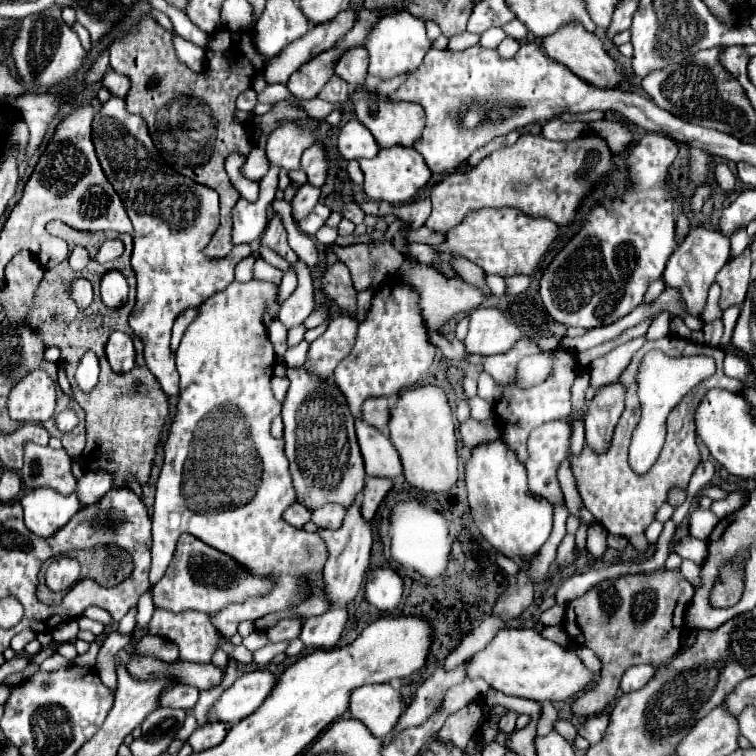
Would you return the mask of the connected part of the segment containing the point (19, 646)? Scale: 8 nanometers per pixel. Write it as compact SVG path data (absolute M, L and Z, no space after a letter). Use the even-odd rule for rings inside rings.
M24 630L12 638L10 648L12 648L16 654L20 654L20 652L24 652L24 646L26 646L30 640L34 640L36 636L35 632L32 632L31 630Z

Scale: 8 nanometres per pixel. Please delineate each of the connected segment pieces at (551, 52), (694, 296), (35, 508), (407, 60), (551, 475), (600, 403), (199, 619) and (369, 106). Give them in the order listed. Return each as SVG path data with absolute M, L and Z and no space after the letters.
M566 22L554 34L542 38L542 50L552 60L568 66L576 76L580 76L582 80L586 80L592 86L598 86L598 88L622 88L622 84L624 84L622 90L630 88L630 84L624 82L624 78L620 74L620 66L602 48L602 40L596 34L586 32L580 22Z
M692 228L684 242L672 252L666 270L662 274L662 280L666 286L680 290L684 302L688 304L688 312L698 316L702 312L702 306L706 304L706 294L710 284L714 282L714 276L718 270L728 262L730 258L730 238L720 234L718 230L708 230L708 228Z
M48 486L28 490L20 498L20 504L24 508L24 522L28 530L44 538L54 534L58 526L66 524L68 518L82 508L76 492L64 496Z
M392 10L392 12L386 12L370 28L370 34L366 40L366 50L370 52L368 74L388 80L388 78L394 78L404 72L414 72L420 66L426 52L430 50L430 40L426 36L426 28L420 18L412 16L408 10Z
M566 420L536 428L528 438L526 472L530 490L552 504L562 502L562 490L556 480L556 468L570 450L570 428Z
M618 382L598 390L594 400L590 402L588 414L584 418L584 428L586 428L586 446L594 454L602 454L610 446L614 426L622 410L624 410L624 390L622 386L618 386Z
M154 608L148 634L158 634L176 642L180 660L188 662L210 662L212 652L218 648L216 628L204 612L196 610L170 612Z
M358 84L352 92L352 108L356 118L372 132L372 136L376 138L376 142L386 148L386 146L412 146L420 134L422 134L422 126L424 126L424 110L420 104L414 102L392 102L390 98L380 96L374 90L368 90L364 84Z

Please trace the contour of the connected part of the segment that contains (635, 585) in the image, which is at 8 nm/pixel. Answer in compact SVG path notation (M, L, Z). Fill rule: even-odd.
M660 570L654 574L602 582L566 606L562 624L568 636L596 652L602 660L598 680L582 690L570 704L574 716L594 716L604 712L616 700L620 678L626 668L634 664L660 666L678 654L684 630L684 610L692 594L692 584L680 572Z

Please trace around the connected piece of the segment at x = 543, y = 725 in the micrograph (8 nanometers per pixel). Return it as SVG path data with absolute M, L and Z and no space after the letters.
M544 702L542 704L542 718L538 722L538 734L548 734L550 730L554 730L554 724L556 724L556 718L558 718L558 712L554 710L554 706L550 702Z

